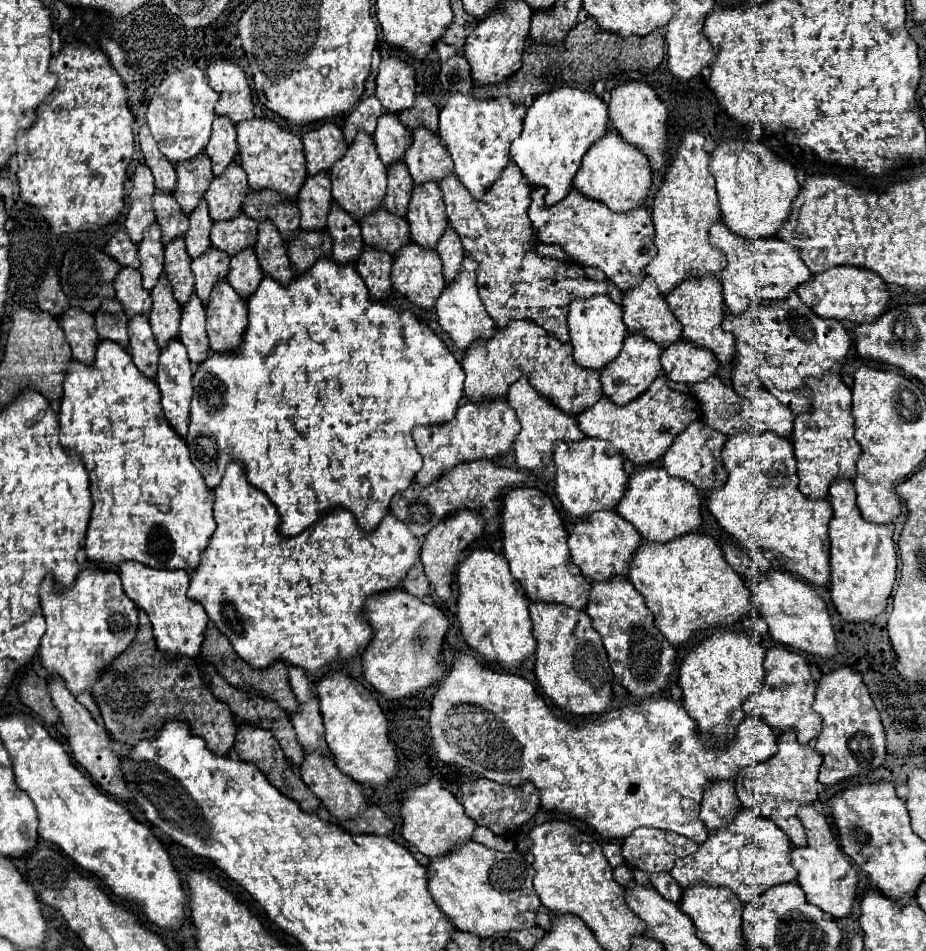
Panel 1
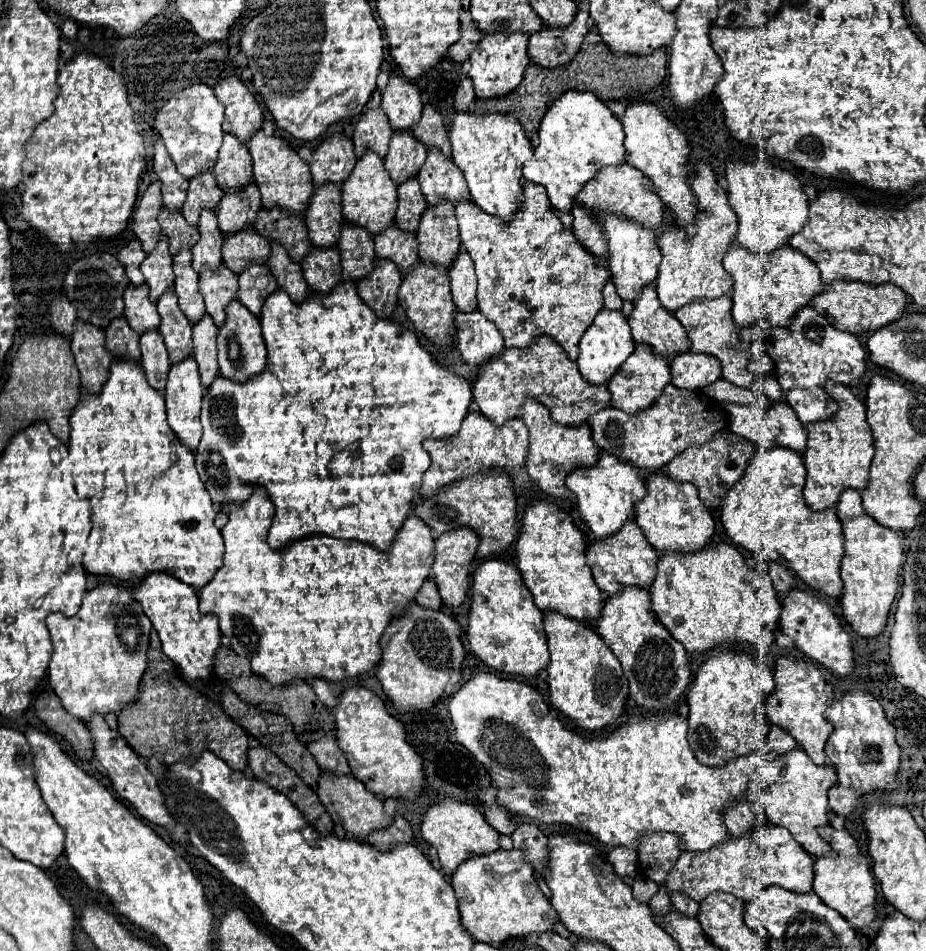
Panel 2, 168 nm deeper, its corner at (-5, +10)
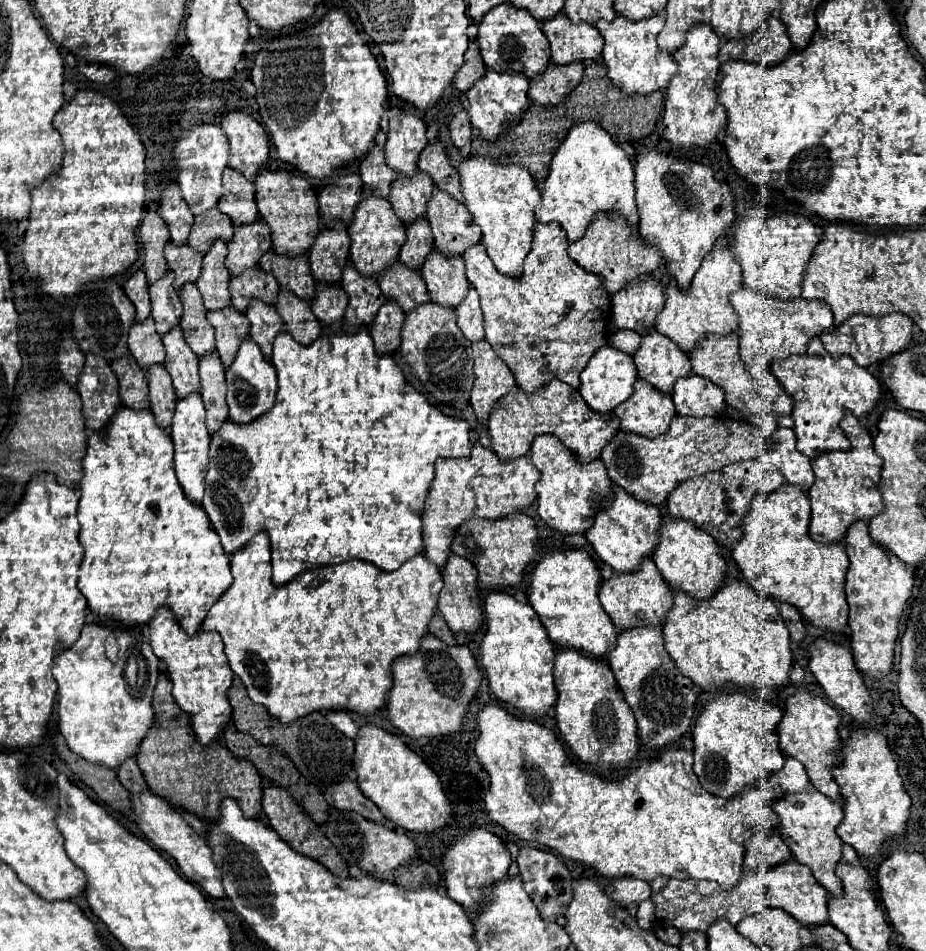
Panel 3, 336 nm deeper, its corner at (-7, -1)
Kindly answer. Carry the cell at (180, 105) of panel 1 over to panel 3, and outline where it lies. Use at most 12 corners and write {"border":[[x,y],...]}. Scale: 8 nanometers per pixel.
{"border":[[213,124],[175,142],[179,186],[199,216],[223,196],[229,144]]}

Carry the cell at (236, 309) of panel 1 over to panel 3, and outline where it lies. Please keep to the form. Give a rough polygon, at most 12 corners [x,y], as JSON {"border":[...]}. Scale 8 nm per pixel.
{"border":[[247,338],[227,370],[229,416],[249,424],[275,406],[277,374]]}

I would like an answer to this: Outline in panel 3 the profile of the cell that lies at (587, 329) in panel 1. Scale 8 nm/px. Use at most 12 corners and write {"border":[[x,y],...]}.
{"border":[[609,344],[581,372],[579,394],[609,414],[633,394],[633,358]]}

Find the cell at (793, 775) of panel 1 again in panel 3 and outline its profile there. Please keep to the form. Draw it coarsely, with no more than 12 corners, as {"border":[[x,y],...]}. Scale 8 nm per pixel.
{"border":[[809,786],[773,804],[793,860],[843,896],[841,802]]}

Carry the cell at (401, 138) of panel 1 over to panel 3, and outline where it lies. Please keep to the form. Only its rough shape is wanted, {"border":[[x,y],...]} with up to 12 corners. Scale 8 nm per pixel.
{"border":[[425,172],[397,176],[391,206],[409,226],[423,218],[433,184]]}

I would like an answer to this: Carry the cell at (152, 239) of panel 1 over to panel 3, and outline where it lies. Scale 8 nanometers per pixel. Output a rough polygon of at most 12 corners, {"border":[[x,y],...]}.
{"border":[[171,272],[151,284],[151,318],[159,336],[183,314]]}

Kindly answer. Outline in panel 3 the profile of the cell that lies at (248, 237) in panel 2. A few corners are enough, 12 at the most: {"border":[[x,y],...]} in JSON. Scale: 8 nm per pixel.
{"border":[[259,268],[233,278],[231,298],[237,312],[251,300],[275,304],[279,284]]}

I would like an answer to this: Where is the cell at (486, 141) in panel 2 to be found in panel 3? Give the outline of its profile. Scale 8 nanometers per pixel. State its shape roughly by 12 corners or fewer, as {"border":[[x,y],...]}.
{"border":[[471,156],[467,210],[501,274],[519,278],[541,194],[527,168]]}

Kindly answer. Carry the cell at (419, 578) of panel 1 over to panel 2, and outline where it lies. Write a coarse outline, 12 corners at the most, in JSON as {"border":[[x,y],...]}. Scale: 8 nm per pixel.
{"border":[[425,579],[415,597],[415,603],[441,609],[439,597],[433,579]]}

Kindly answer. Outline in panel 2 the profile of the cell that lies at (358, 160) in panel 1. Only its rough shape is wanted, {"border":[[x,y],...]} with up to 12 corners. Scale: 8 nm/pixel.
{"border":[[365,149],[341,183],[343,217],[369,233],[397,211],[397,185]]}

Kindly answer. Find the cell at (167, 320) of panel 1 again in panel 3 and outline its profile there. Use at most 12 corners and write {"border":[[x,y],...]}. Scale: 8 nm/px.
{"border":[[179,328],[165,338],[177,398],[201,390],[199,358]]}

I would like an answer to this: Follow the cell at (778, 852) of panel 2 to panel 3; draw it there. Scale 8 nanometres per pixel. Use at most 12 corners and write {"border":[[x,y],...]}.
{"border":[[795,860],[745,870],[735,890],[669,880],[651,900],[681,934],[781,908],[829,924],[829,894]]}

